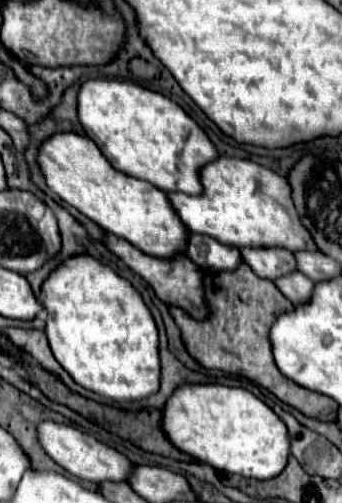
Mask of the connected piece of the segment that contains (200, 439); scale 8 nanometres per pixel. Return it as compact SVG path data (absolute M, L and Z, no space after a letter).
M184 383L174 389L162 409L160 427L182 453L252 479L272 479L282 471L290 455L288 431L278 415L256 395L240 387L218 383Z

